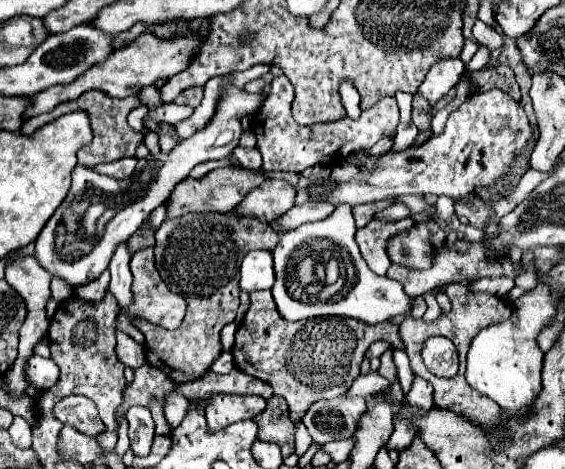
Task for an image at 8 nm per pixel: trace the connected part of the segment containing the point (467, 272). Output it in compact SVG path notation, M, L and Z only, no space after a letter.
M457 239L455 243L443 243L441 247L437 247L437 251L433 251L433 265L427 271L417 271L417 269L409 269L409 267L401 267L397 263L391 263L386 276L389 279L395 279L403 285L405 293L409 297L417 297L423 295L439 285L447 285L453 281L461 281L461 283L471 283L473 279L481 279L481 277L519 277L525 271L525 263L519 261L515 263L507 253L497 255L495 251L491 251L491 247L485 241L463 241Z

